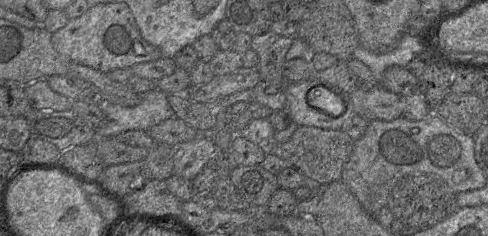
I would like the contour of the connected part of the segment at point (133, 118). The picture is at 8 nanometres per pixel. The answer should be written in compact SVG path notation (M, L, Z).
M154 88L141 96L139 104L123 107L104 104L105 124L94 128L97 136L112 137L129 130L148 131L151 127L174 116L168 95Z

